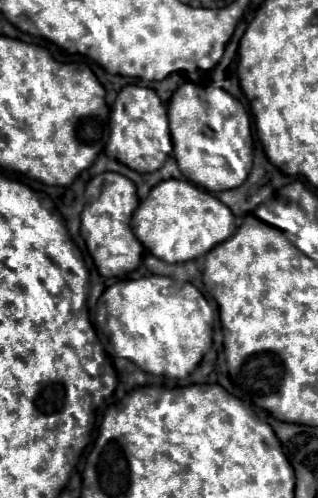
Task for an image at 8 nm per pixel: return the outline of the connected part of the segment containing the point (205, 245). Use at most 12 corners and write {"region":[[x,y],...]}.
{"region":[[165,180],[131,226],[159,260],[205,256],[235,232],[221,200]]}

